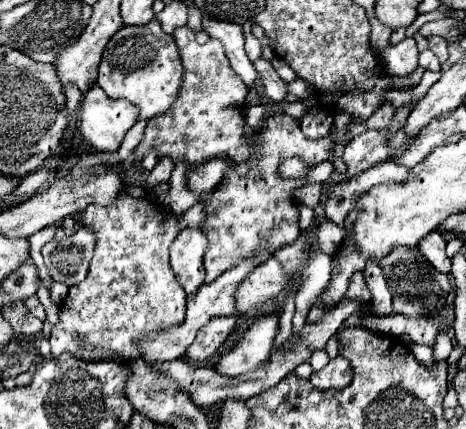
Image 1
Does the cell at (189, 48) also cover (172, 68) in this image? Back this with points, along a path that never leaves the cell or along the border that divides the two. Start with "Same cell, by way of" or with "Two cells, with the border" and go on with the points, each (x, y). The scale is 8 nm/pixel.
Two cells, with the border (149, 121), (154, 116), (167, 112), (168, 108), (172, 107), (183, 86), (185, 68), (178, 45), (171, 34)

